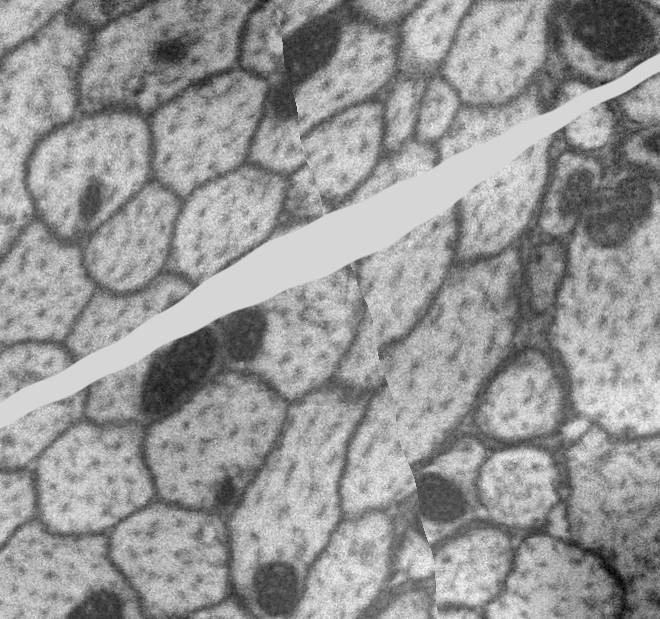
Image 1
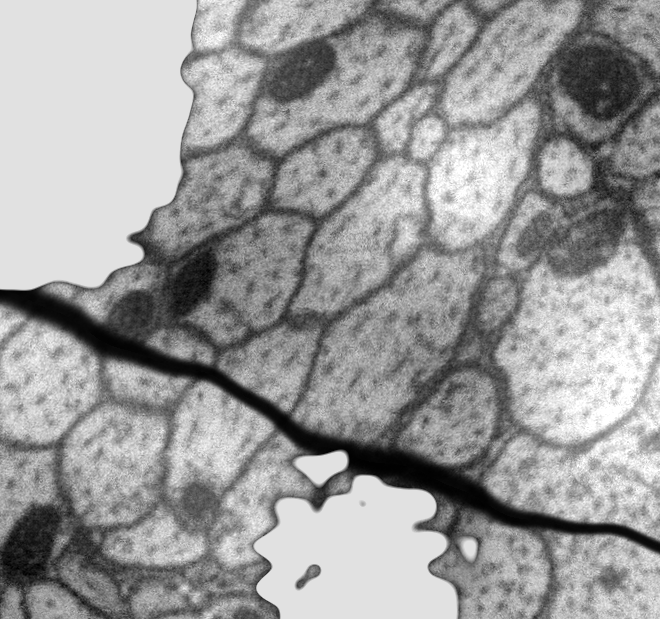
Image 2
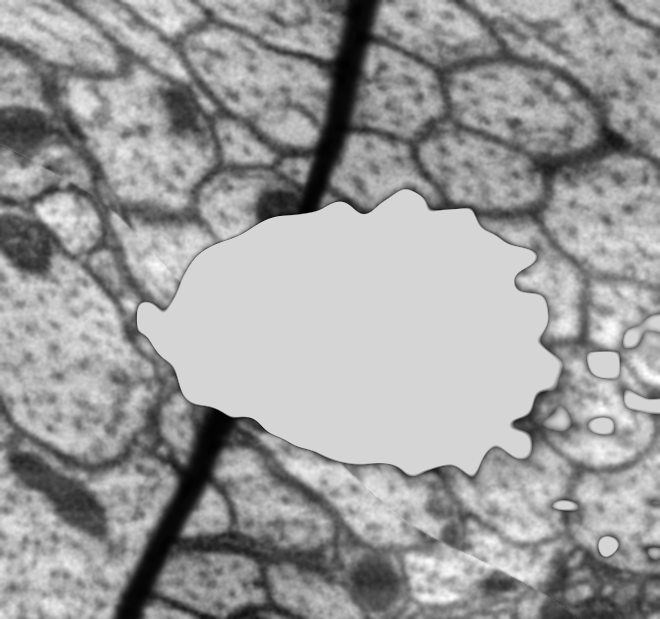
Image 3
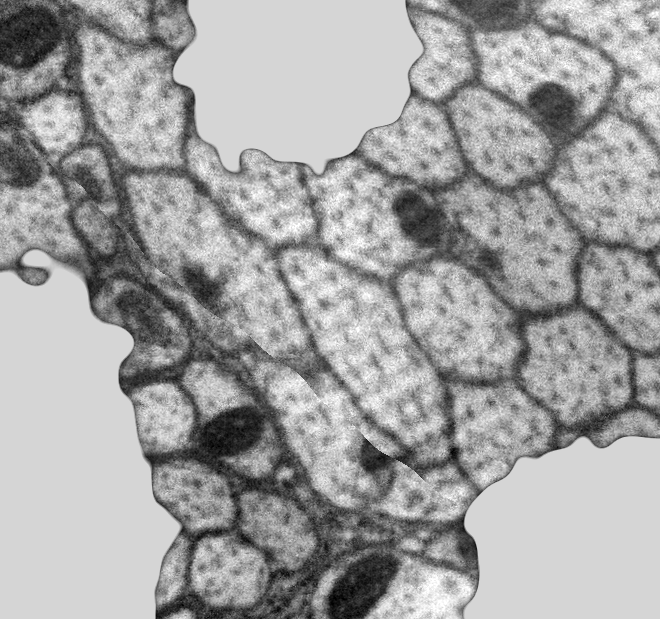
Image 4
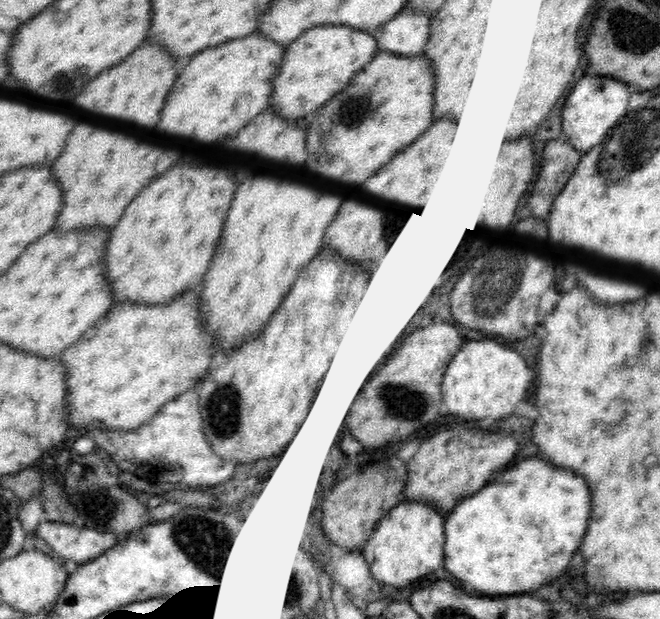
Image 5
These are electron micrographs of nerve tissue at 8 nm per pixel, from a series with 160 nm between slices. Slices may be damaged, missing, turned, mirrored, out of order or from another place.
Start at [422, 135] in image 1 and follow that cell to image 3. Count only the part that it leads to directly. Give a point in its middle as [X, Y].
[239, 147]

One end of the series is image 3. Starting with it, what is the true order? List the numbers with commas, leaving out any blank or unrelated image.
3, 5, 4, 2, 1

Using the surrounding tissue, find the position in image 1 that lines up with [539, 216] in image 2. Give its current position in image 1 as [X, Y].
[583, 172]

